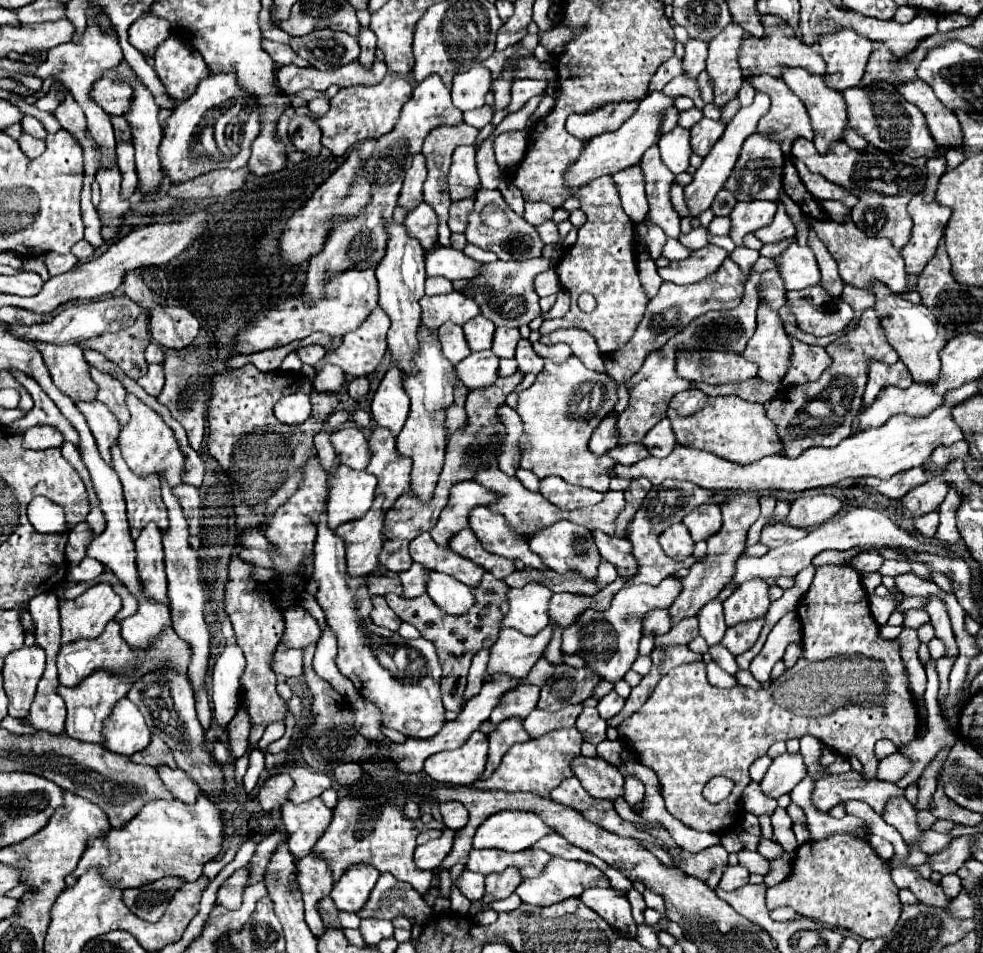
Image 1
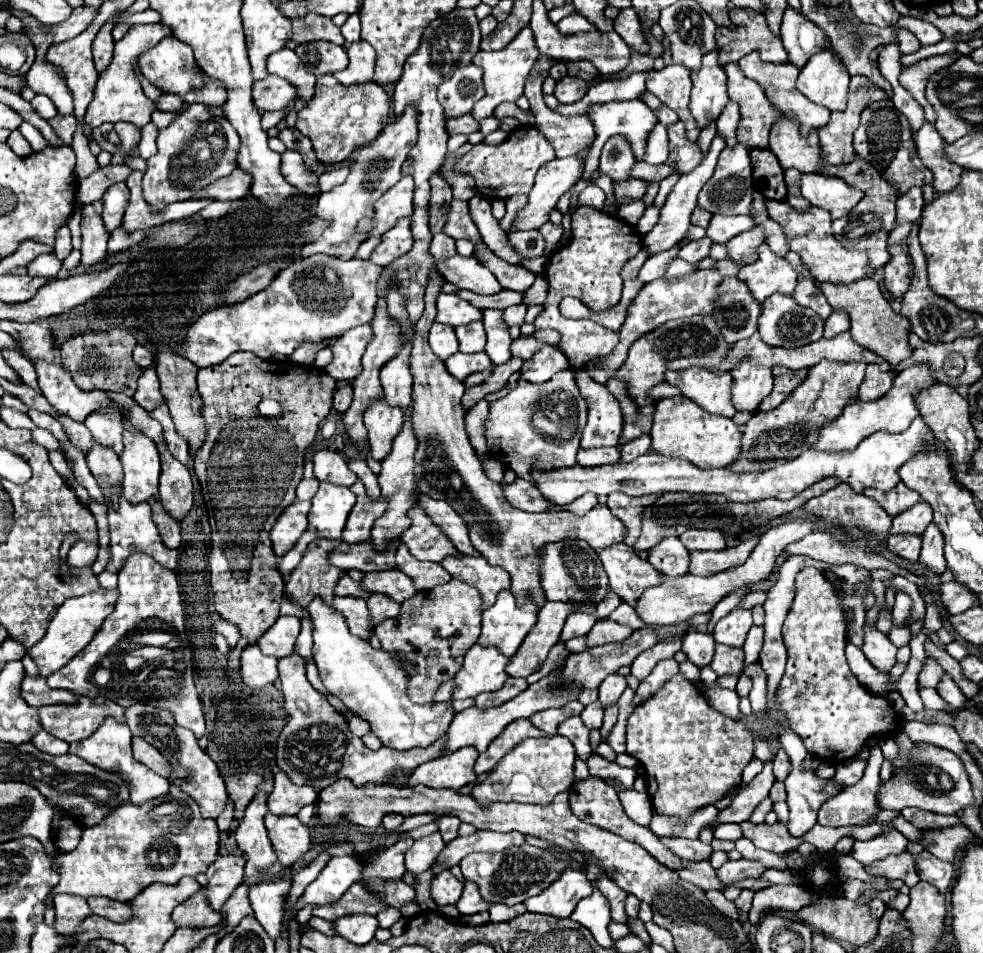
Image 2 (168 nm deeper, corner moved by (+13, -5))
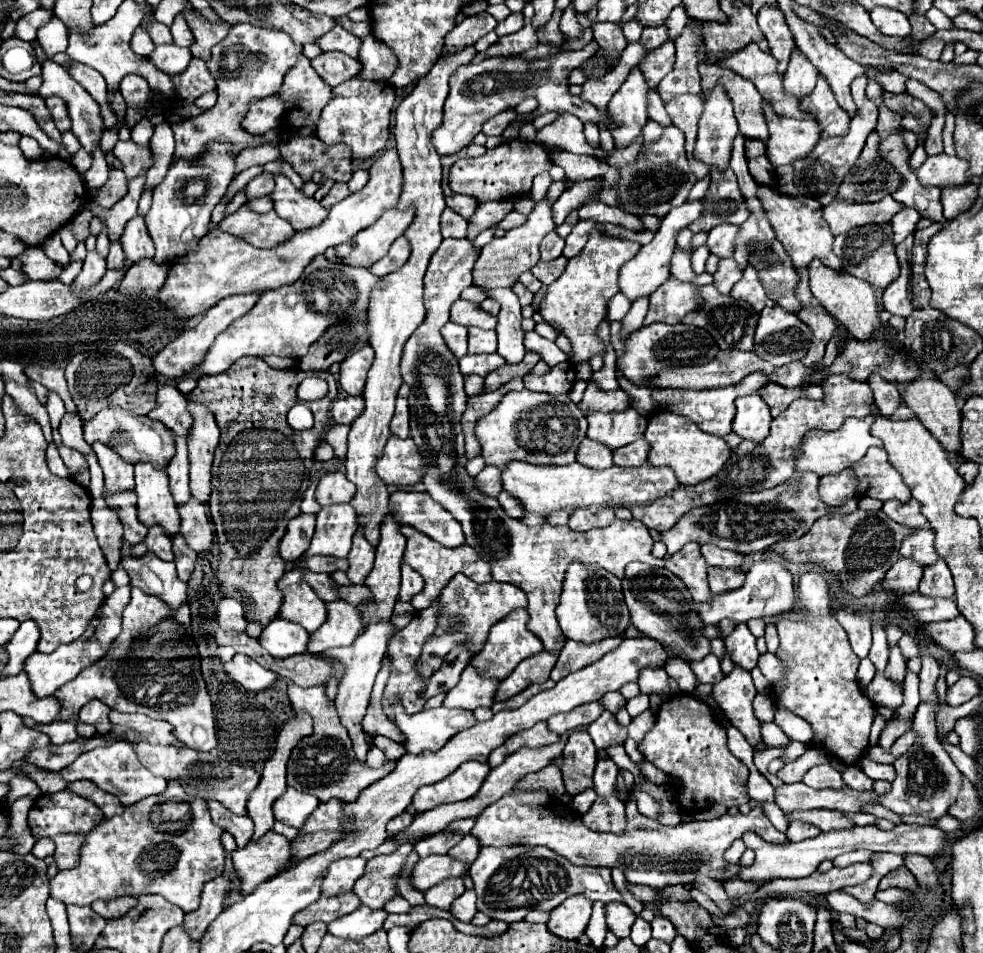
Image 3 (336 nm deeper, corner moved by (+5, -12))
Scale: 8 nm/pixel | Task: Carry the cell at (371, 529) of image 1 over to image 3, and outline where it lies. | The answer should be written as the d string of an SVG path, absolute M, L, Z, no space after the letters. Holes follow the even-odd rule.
M298 569L286 571L278 585L278 589L284 593L278 617L298 623L308 633L314 633L326 619L324 601L320 601L312 587L302 581L302 573Z

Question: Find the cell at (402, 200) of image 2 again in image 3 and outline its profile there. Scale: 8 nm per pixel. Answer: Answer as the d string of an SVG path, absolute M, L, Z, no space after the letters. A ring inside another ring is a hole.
M386 211L372 227L356 233L350 241L336 247L336 257L340 263L352 267L372 267L390 249L390 243L404 235L404 229L412 223L414 211Z

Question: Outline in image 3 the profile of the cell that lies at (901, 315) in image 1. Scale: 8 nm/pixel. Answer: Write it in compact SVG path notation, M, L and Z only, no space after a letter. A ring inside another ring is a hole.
M812 259L808 265L808 277L810 277L810 291L816 297L816 301L842 325L846 327L848 333L852 333L854 339L858 341L868 341L872 339L872 331L882 327L882 321L878 317L878 305L876 305L876 295L870 283L864 283L862 279L832 271L830 267L824 267L818 259Z

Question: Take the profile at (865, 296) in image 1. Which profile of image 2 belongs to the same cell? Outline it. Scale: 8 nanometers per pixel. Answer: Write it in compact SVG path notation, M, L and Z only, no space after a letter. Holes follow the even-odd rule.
M834 310L824 322L824 338L834 338L848 330L850 330L850 320L848 320L848 312L844 310Z

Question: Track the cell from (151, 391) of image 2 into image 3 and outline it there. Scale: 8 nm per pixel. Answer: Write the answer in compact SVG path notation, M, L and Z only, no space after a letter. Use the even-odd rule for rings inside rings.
M164 385L158 389L158 405L148 417L164 423L180 437L188 437L192 427L192 415L188 413L186 397L174 385Z

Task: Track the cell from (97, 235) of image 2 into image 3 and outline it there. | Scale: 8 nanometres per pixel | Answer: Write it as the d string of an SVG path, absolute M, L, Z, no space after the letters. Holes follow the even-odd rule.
M90 251L84 259L82 271L78 273L78 277L72 283L72 289L78 293L82 289L94 287L104 277L104 273L106 273L106 261L96 251Z

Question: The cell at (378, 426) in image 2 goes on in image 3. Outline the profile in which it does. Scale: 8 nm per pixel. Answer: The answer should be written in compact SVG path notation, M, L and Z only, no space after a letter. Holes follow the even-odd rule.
M390 437L376 465L378 477L390 487L412 487L422 481L426 463L414 441Z

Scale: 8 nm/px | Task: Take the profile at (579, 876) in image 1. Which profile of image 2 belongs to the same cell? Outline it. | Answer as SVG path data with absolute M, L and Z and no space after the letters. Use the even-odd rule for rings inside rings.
M568 868L538 896L526 898L524 906L528 912L568 918L574 912L576 904L590 894L592 894L592 884L586 878L586 872Z

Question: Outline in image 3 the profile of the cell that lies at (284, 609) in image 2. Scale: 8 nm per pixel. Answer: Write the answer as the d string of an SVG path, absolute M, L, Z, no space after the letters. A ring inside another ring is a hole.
M390 621L372 623L372 625L360 635L360 639L356 639L350 647L337 648L335 656L330 656L330 651L319 654L329 659L337 658L346 666L346 675L344 675L340 687L338 687L338 695L336 695L336 699L334 699L334 707L336 707L336 713L338 713L338 717L340 717L340 723L346 727L348 737L352 739L352 747L354 747L356 759L358 759L360 763L366 761L366 753L368 753L366 733L362 731L362 719L364 719L364 715L366 715L370 691L372 691L374 679L376 679L376 673L380 671L380 663L382 663L382 657L384 657L384 651L386 651L390 633L392 633L392 623L390 623Z

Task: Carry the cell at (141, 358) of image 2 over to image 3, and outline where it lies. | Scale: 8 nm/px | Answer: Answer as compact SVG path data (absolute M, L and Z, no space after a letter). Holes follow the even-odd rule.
M248 293L248 295L232 295L232 297L228 297L228 299L222 299L218 305L214 305L210 311L204 313L204 317L200 319L198 325L194 325L192 329L186 329L176 341L168 343L168 347L164 347L164 349L154 357L154 367L156 367L156 371L158 371L160 375L168 377L168 379L180 379L180 377L192 373L192 371L202 363L204 353L212 347L214 339L216 339L234 319L246 315L246 313L254 307L254 303L258 301L258 297L260 297L260 293Z

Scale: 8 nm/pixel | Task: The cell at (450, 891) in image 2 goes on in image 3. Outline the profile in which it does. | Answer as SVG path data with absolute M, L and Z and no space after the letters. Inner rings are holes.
M454 877L454 879L444 879L442 883L430 887L426 893L424 893L424 899L428 905L432 907L440 907L440 909L448 909L452 905L452 901L456 897L460 897L464 893L464 883L462 883L462 877Z

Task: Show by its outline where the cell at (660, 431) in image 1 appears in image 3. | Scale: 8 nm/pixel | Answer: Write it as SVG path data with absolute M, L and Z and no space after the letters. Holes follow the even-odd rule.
M638 439L626 447L620 447L620 449L614 449L614 465L618 467L640 467L646 463L648 459L648 443L646 439Z

